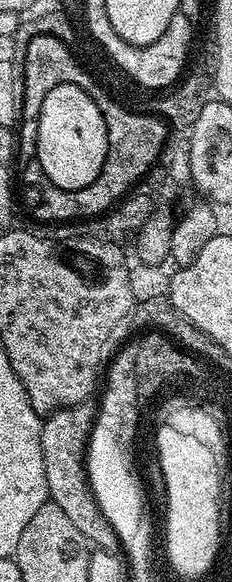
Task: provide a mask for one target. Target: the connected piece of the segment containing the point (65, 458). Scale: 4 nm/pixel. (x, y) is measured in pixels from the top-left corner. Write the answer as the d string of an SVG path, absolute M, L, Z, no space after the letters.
M92 399L84 400L70 408L61 408L44 417L41 426L41 445L43 446L43 466L47 474L49 500L79 529L79 534L88 540L94 549L103 552L120 553L123 545L115 534L111 522L103 514L89 484L86 456L89 452L89 439L92 437L93 423L97 408Z

